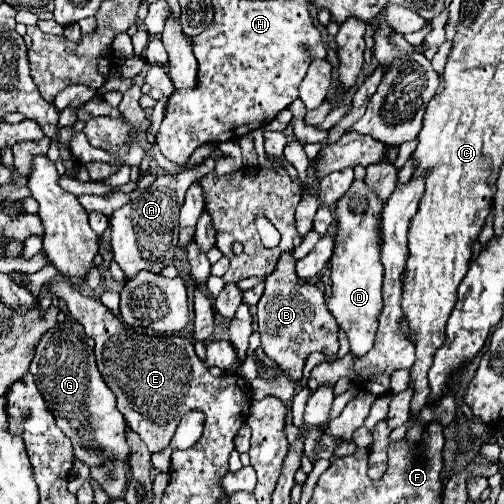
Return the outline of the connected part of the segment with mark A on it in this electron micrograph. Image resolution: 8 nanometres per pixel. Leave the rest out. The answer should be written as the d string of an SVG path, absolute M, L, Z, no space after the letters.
M210 156L194 168L180 170L180 174L158 176L150 184L148 190L134 190L130 194L130 200L108 216L108 224L110 224L110 232L112 232L110 244L112 244L114 260L120 264L126 278L134 278L140 270L150 270L150 272L158 274L160 268L164 268L166 264L170 264L174 260L176 248L178 248L178 232L176 232L178 212L182 208L186 190L196 180L200 180L202 176L212 172L214 164L216 164L216 156Z

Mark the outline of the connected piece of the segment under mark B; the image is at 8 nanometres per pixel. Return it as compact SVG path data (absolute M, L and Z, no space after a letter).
M292 252L282 254L276 270L268 274L264 282L264 294L258 302L256 322L262 336L264 354L272 358L294 382L302 380L304 364L312 352L322 352L328 358L338 352L339 328L332 314L328 312L324 292L315 285L300 287Z

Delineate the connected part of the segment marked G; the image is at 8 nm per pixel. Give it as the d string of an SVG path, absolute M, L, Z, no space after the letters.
M68 316L64 322L58 322L54 328L44 332L42 340L36 346L34 360L30 364L30 372L34 374L36 386L40 388L40 394L44 396L44 400L48 404L48 410L56 418L56 426L72 440L76 460L80 460L88 468L102 466L102 464L112 462L112 460L128 462L128 442L126 442L126 436L124 436L124 432L126 432L124 416L118 412L116 396L104 384L104 380L102 380L102 376L96 368L94 342L92 342L90 336L84 334L82 326L76 320L72 320Z

